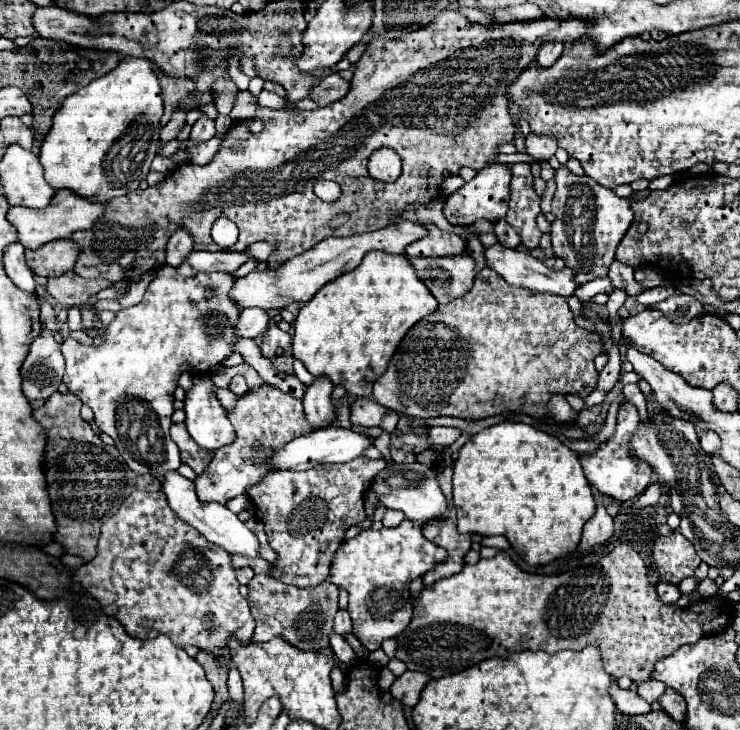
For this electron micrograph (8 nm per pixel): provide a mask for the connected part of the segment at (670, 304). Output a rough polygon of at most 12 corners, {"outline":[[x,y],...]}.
{"outline":[[676,293],[654,309],[672,323],[702,315],[702,303]]}

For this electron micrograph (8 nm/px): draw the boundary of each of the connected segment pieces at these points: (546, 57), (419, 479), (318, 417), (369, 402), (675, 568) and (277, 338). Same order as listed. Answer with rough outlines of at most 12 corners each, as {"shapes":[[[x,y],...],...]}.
{"shapes":[[[544,43],[540,67],[552,67],[564,51],[562,43]],[[392,463],[376,475],[380,503],[426,525],[448,517],[436,471]],[[314,377],[304,393],[312,427],[334,423],[332,381]],[[372,398],[350,406],[352,425],[376,427],[392,409]],[[676,529],[654,545],[660,577],[680,583],[700,565],[694,545]],[[272,325],[262,339],[262,355],[274,357],[276,349],[290,345],[290,333]]]}

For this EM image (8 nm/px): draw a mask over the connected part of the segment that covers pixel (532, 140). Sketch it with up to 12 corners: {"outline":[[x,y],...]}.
{"outline":[[526,135],[526,153],[548,161],[558,149],[550,135]]}

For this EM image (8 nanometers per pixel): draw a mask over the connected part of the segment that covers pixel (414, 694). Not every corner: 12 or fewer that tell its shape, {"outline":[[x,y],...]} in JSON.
{"outline":[[420,671],[402,673],[390,687],[394,699],[414,707],[432,681]]}

